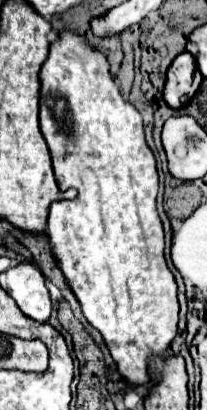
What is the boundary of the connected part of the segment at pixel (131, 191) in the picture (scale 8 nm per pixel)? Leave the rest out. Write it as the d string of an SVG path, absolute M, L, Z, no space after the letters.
M62 31L62 33L58 35L58 39L56 39L56 41L50 45L48 59L44 61L44 65L42 65L42 69L40 69L40 99L42 99L42 101L40 101L40 129L42 129L42 135L44 135L44 139L46 139L48 147L50 147L50 153L52 153L52 165L54 165L56 183L58 183L58 187L60 187L62 191L66 191L66 189L76 189L76 191L78 191L76 199L62 199L62 201L56 201L56 203L52 203L52 205L50 205L48 223L46 223L46 235L48 235L50 249L52 249L52 253L54 253L56 261L58 261L58 267L62 269L62 273L64 273L64 277L66 277L66 281L68 281L68 287L72 289L72 293L74 293L74 295L76 295L76 299L80 301L84 317L88 319L88 323L90 323L90 325L94 325L94 327L96 327L96 329L102 333L102 337L104 337L104 341L106 341L106 345L108 345L108 349L110 349L110 353L112 353L114 361L118 363L118 371L122 373L122 377L124 377L128 383L134 383L134 385L144 385L144 383L148 383L148 371L146 371L146 361L148 361L148 355L160 355L160 353L164 353L164 351L168 349L168 345L172 343L172 339L176 337L176 333L178 333L178 299L176 299L176 291L178 291L178 287L176 287L174 275L172 275L172 273L170 273L170 269L166 267L166 259L164 259L164 231L162 231L162 221L160 221L160 217L158 217L158 211L156 211L156 195L158 195L158 171L156 171L156 159L154 159L154 155L152 155L152 151L148 149L148 145L146 145L146 139L144 139L142 115L138 113L138 109L136 109L132 103L128 103L128 101L124 101L124 99L122 99L122 95L120 95L120 89L118 89L118 85L114 83L114 79L112 79L112 75L110 75L110 65L108 65L108 61L106 61L106 55L104 55L102 51L94 49L94 47L92 47L92 45L86 41L86 37L82 37L82 35L74 33L74 31Z

